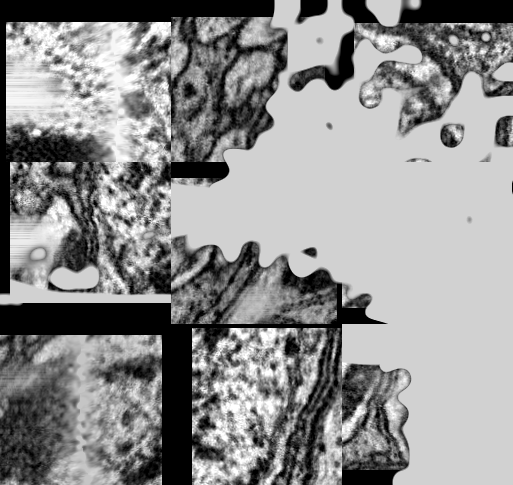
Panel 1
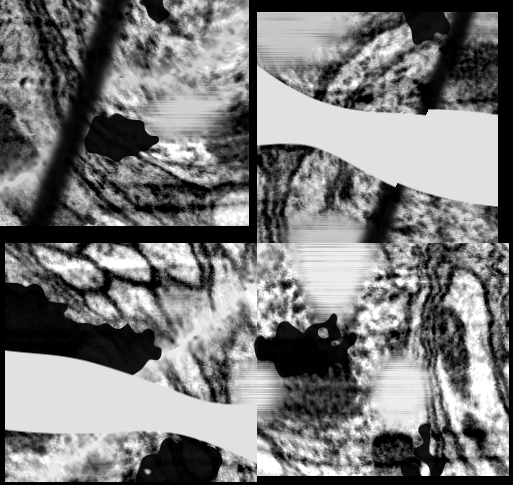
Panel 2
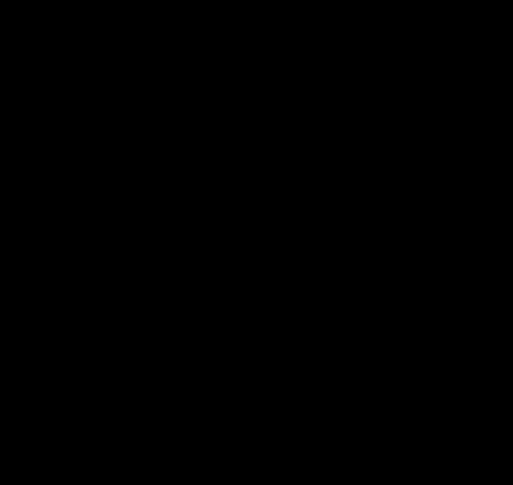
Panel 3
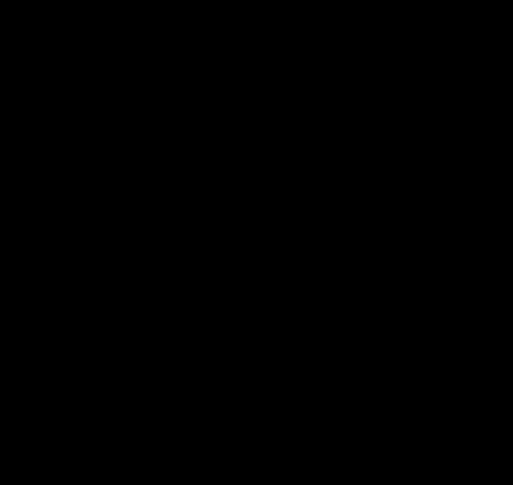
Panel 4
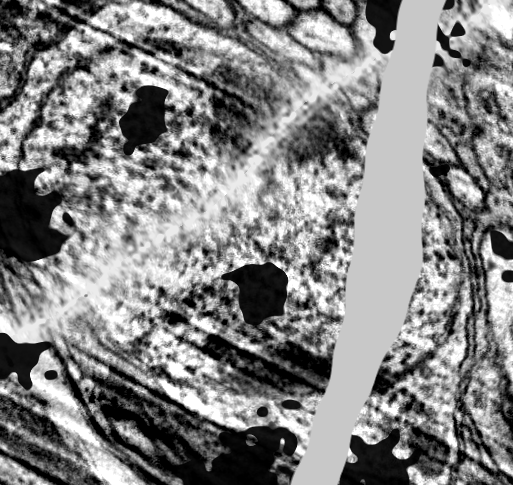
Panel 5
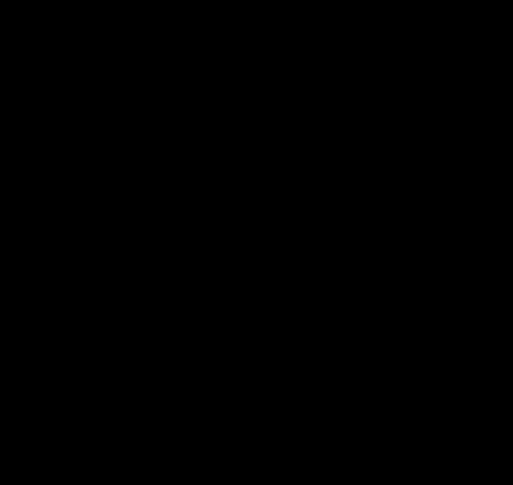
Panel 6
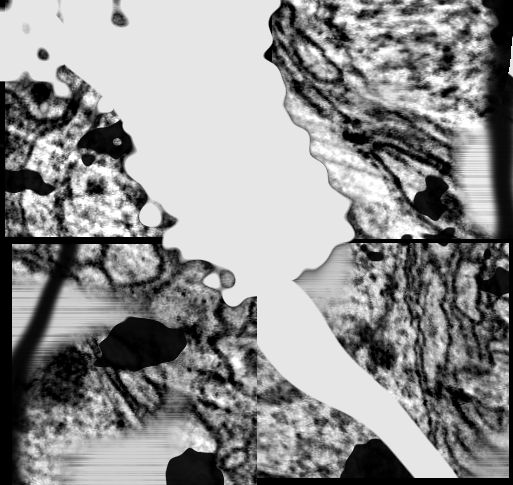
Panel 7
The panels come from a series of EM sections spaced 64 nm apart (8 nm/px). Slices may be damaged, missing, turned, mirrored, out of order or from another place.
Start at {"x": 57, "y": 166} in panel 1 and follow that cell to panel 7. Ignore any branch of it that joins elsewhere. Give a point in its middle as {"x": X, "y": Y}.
{"x": 141, "y": 390}

